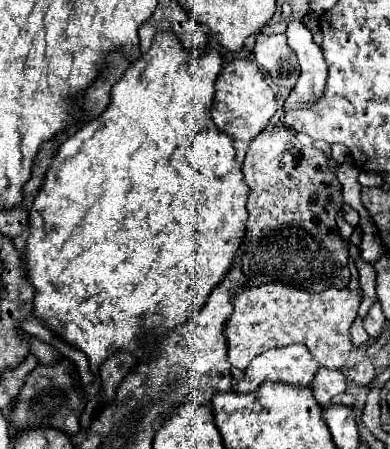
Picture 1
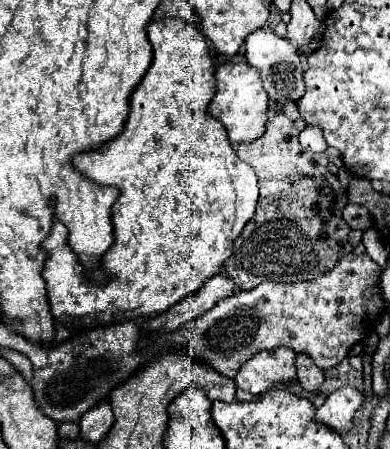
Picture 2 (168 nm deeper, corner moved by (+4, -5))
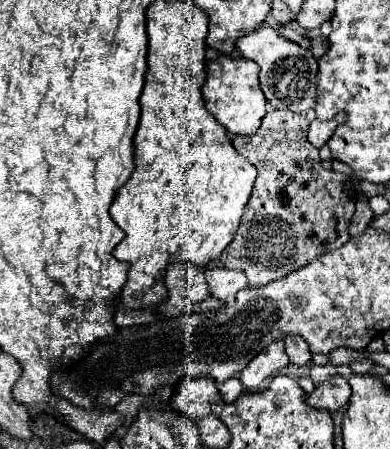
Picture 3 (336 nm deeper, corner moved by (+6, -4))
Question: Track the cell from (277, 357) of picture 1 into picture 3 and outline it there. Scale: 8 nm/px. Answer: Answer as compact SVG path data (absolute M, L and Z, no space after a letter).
M276 340L270 346L266 346L256 358L252 358L252 362L240 372L240 380L246 390L258 390L258 386L268 376L278 374L286 366L288 366L288 358L282 340Z

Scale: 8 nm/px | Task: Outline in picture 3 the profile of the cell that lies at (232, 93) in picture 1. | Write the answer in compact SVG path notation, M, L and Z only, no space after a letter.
M216 56L206 62L206 82L202 86L202 98L206 110L232 134L254 134L266 114L266 98L258 86L258 66L246 58Z

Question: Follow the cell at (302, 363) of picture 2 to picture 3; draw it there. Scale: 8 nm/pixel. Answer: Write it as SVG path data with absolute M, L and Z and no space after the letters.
M286 336L284 338L284 346L286 346L286 354L288 354L292 364L296 364L296 366L310 364L312 354L310 354L304 338L300 338L300 336Z

